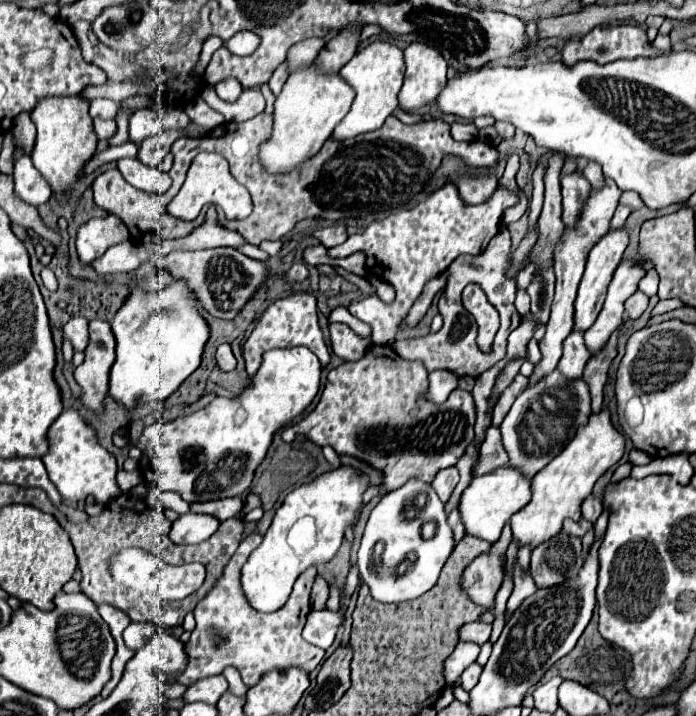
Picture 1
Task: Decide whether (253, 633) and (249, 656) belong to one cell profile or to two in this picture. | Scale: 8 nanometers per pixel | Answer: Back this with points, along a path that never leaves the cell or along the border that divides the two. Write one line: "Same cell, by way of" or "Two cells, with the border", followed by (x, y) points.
Same cell, by way of (254, 645)

